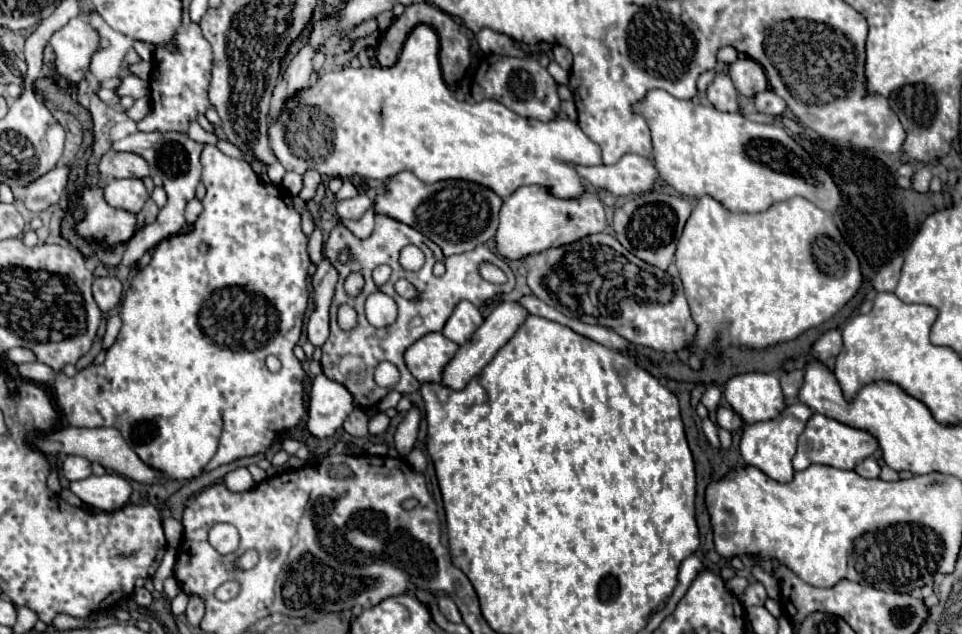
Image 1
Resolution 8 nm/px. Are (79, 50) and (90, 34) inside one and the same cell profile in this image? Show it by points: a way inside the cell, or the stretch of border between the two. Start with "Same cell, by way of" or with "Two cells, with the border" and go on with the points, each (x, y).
Same cell, by way of (82, 51)

